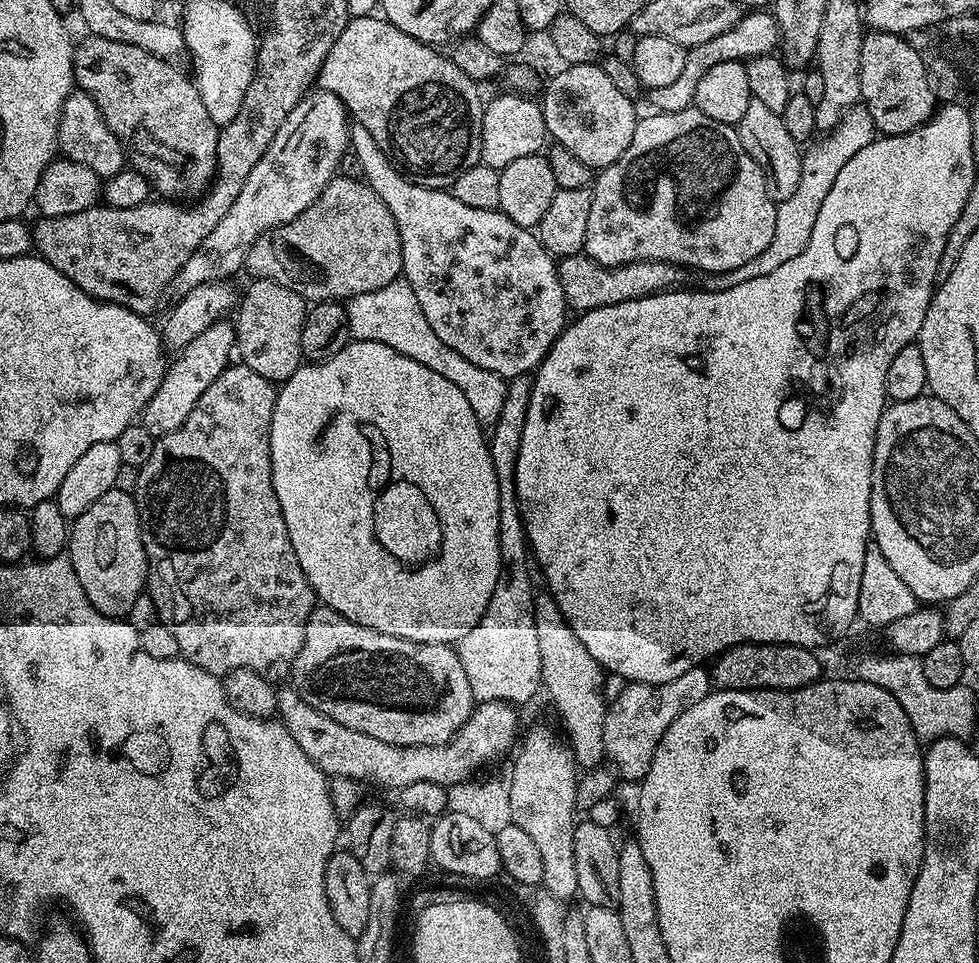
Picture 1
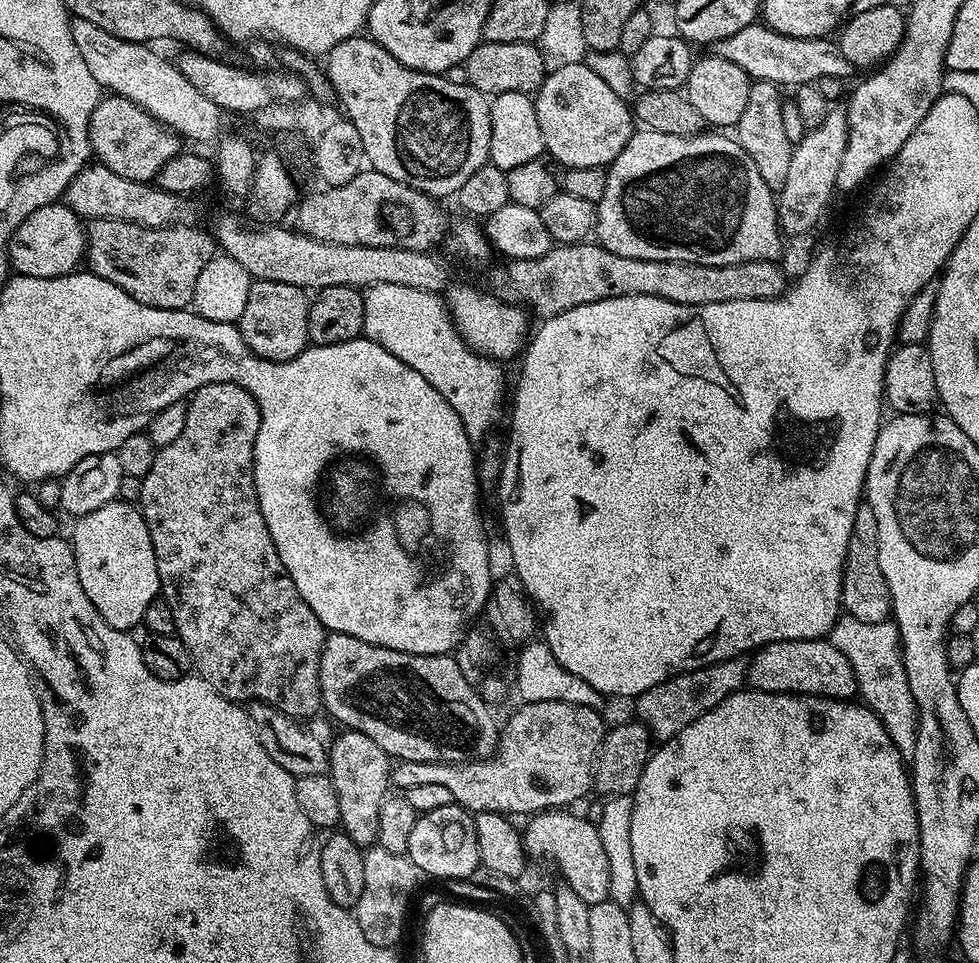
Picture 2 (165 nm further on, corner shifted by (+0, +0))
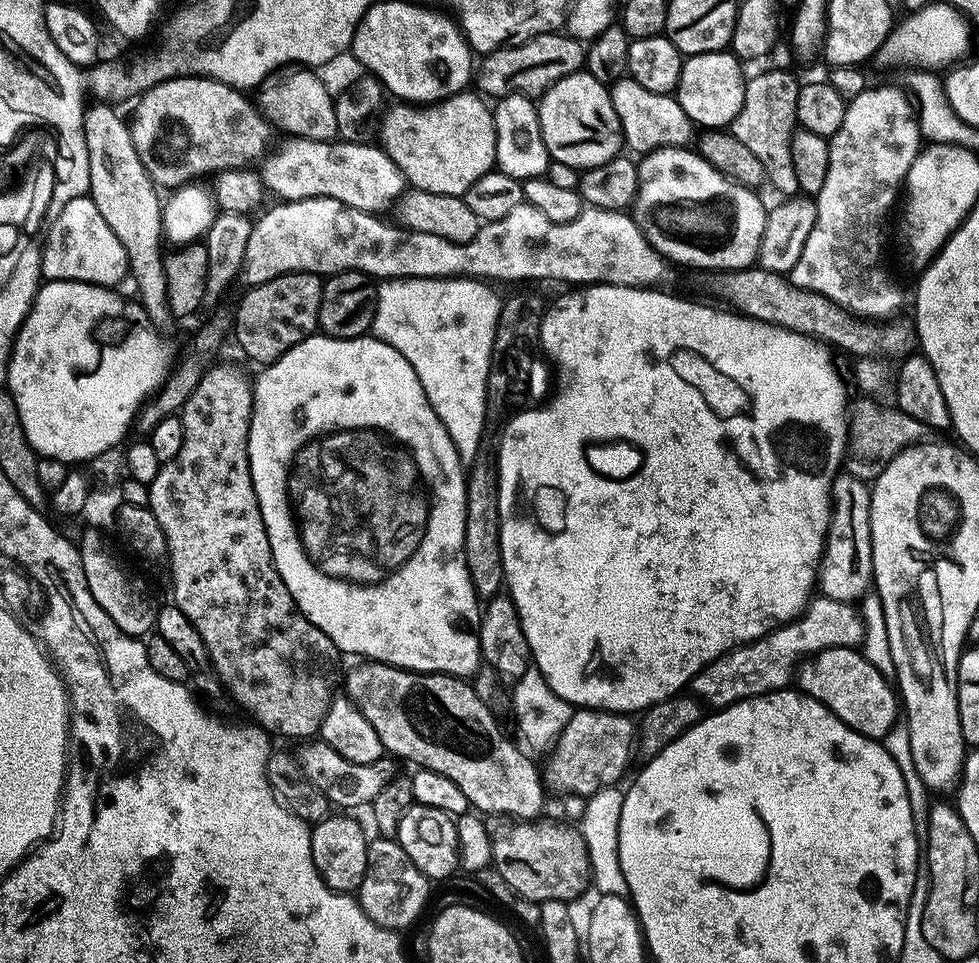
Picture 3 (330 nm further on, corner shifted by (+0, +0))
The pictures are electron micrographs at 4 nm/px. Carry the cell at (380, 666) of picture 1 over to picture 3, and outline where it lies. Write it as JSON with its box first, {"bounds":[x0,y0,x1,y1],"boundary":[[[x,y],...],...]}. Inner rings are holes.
{"bounds":[342,662,546,822],"boundary":[[[360,662],[357,668],[352,668],[348,672],[348,677],[343,677],[342,688],[349,700],[354,706],[358,706],[358,710],[366,718],[366,722],[370,722],[370,726],[374,726],[374,734],[378,734],[378,738],[382,738],[382,746],[385,753],[391,754],[393,757],[399,758],[401,761],[409,760],[410,763],[416,764],[417,769],[429,768],[438,774],[446,774],[446,778],[450,778],[450,782],[454,782],[454,786],[458,786],[458,790],[462,790],[462,794],[466,794],[469,805],[477,813],[484,812],[501,812],[504,816],[516,816],[517,821],[527,822],[537,819],[541,815],[540,812],[544,808],[544,792],[546,793],[546,785],[542,779],[542,772],[539,767],[532,765],[532,760],[528,756],[523,756],[510,741],[504,737],[502,729],[496,725],[497,717],[494,713],[483,704],[482,699],[475,692],[473,685],[467,679],[459,676],[448,676],[445,672],[412,672],[408,668],[395,668],[389,664],[377,664],[375,662]]]}

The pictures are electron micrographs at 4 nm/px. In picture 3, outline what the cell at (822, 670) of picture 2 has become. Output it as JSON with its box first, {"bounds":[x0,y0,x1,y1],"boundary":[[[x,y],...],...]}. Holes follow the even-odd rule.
{"bounds":[794,647,897,741],"boundary":[[[855,647],[827,648],[805,659],[794,672],[794,684],[805,696],[822,702],[822,706],[846,722],[846,726],[858,730],[858,734],[869,736],[871,740],[883,741],[897,721],[897,689]]]}

